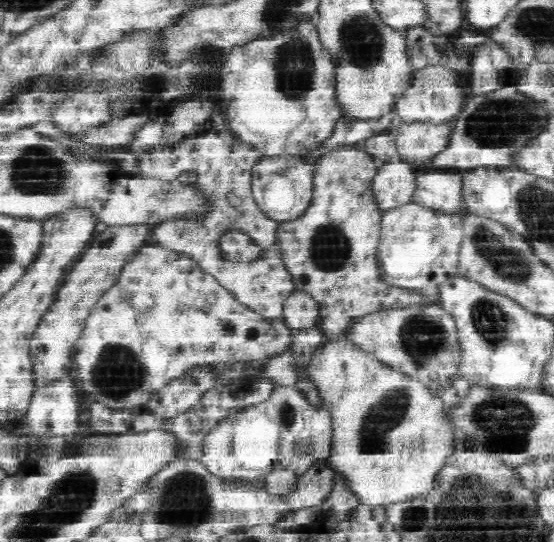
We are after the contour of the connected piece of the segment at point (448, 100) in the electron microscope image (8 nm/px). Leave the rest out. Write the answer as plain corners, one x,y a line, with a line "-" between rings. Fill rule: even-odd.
430,65
415,72
413,85
406,89
395,103
394,110
406,123
432,121
432,123
451,123
464,105
464,93
456,84
456,73
442,66

